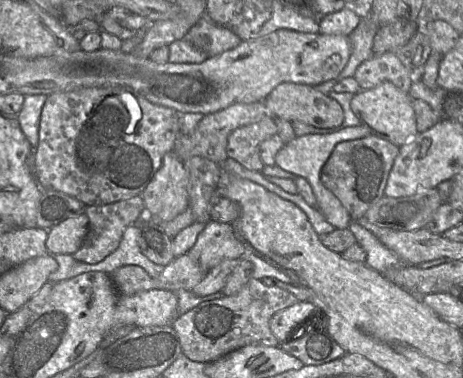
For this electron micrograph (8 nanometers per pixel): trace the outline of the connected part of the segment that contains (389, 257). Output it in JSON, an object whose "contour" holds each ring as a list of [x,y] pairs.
{"contour":[[[351,221],[349,229],[354,234],[367,254],[366,265],[376,270],[384,272],[386,269],[402,263],[401,259],[387,247],[385,247],[369,230],[360,223]]]}

